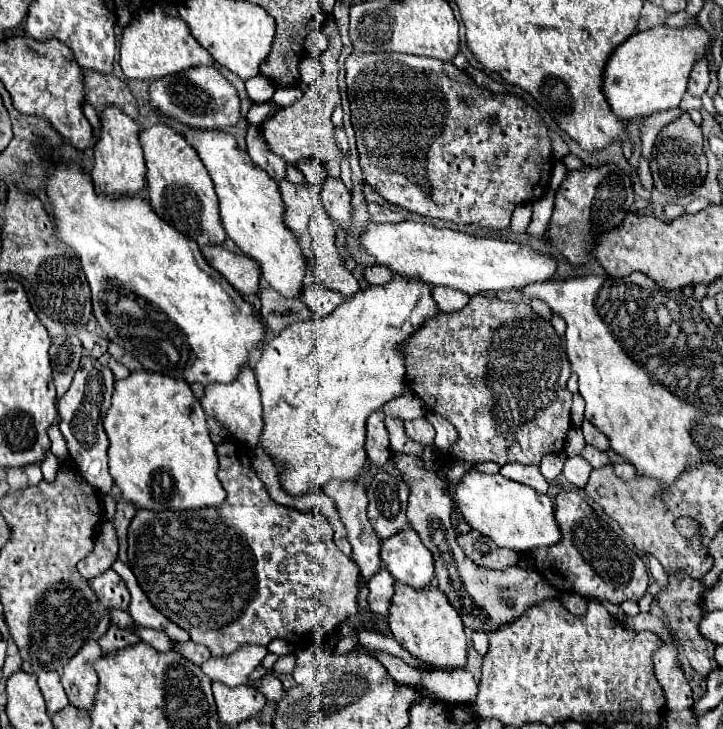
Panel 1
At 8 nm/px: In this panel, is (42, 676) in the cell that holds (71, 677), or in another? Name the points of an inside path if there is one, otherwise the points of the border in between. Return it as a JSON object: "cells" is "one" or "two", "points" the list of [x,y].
{"cells":"two","points":[[60,672],[60,680],[63,684],[67,699],[69,700],[69,705]]}

